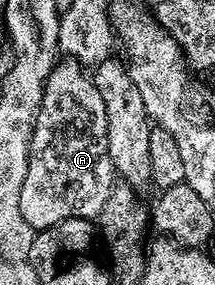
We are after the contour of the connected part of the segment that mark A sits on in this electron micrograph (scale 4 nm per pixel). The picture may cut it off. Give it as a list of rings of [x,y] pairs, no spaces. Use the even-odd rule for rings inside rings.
[[[57,62],[44,86],[42,105],[32,126],[26,181],[22,181],[22,217],[36,231],[46,231],[67,219],[95,220],[113,186],[102,93],[81,64]]]

